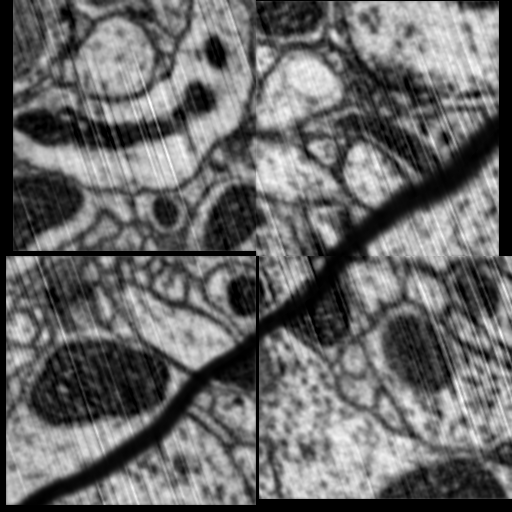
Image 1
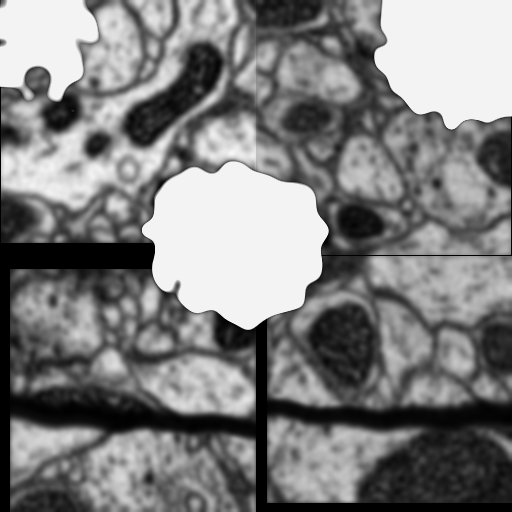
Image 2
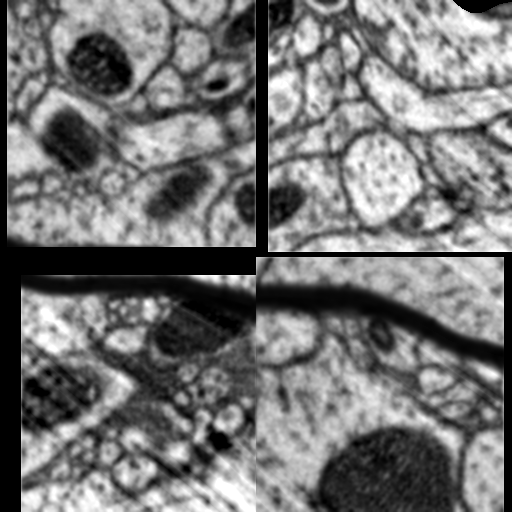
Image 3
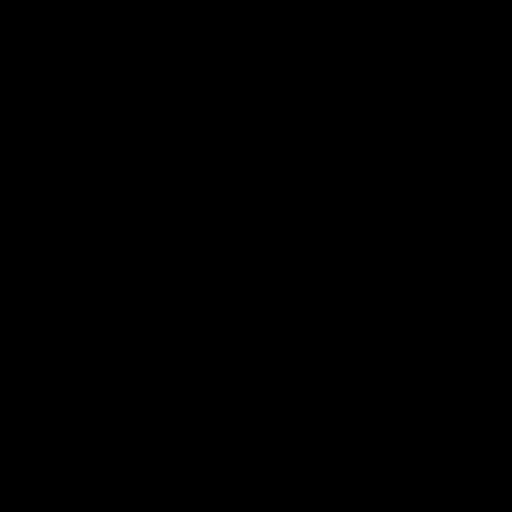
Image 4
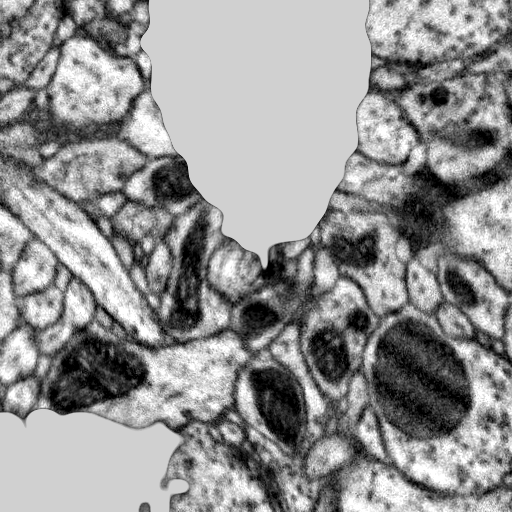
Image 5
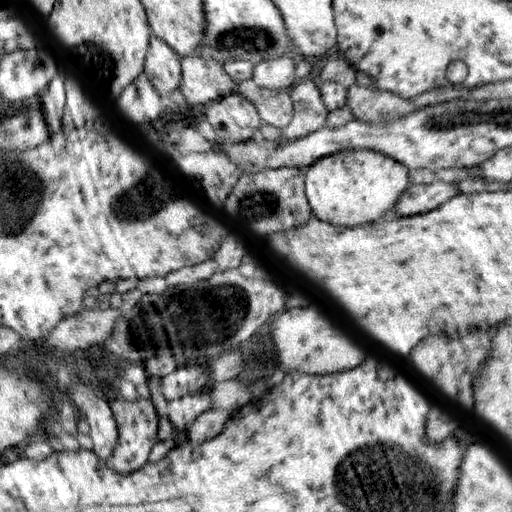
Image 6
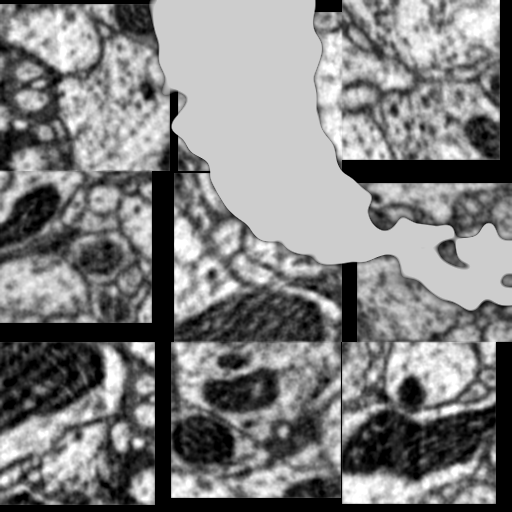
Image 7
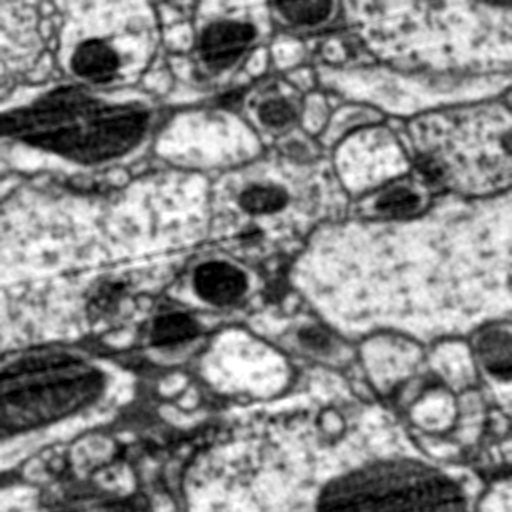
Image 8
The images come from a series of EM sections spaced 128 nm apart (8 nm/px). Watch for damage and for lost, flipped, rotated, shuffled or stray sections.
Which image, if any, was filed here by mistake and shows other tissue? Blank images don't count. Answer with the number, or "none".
none

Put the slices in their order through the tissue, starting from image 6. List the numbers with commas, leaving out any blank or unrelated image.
6, 3, 8, 7, 2, 1, 5

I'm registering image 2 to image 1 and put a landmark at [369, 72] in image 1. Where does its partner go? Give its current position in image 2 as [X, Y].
[367, 58]

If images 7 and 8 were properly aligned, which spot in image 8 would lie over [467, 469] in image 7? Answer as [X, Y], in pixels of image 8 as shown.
[153, 159]

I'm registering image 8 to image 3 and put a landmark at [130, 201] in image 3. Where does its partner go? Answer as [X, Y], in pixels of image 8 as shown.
[136, 188]

